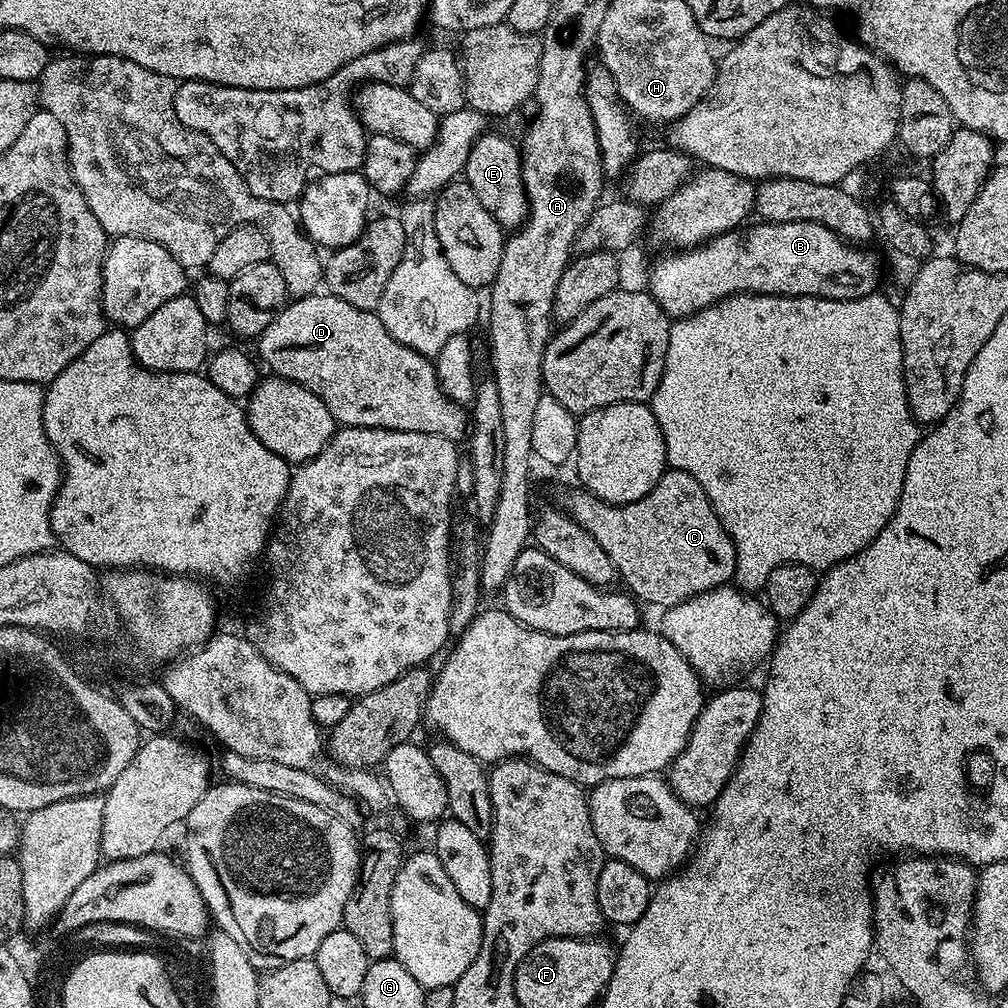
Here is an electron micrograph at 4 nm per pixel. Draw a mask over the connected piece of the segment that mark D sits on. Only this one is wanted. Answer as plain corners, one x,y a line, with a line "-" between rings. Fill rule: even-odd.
313,294
311,296
301,296
285,303
284,309
262,330
262,334
255,341
256,348
260,351
259,359
268,363
268,372
282,377
283,380
293,380
295,384
301,384
306,390
318,394
322,402
326,402
326,410
330,410
333,420
337,425
346,428
385,428
386,430
398,430
399,432
421,432
422,434
434,434
453,442
460,442
465,439
466,433
470,428
470,416
466,411
465,405
454,403
442,390
442,386
436,377
436,365
427,356
411,349
409,345
391,336
390,331
382,324
377,313
367,308
350,306
350,302
342,302
342,298
331,294

